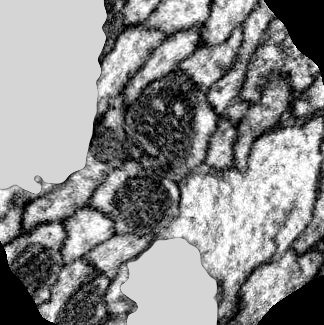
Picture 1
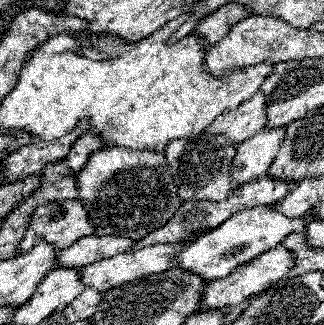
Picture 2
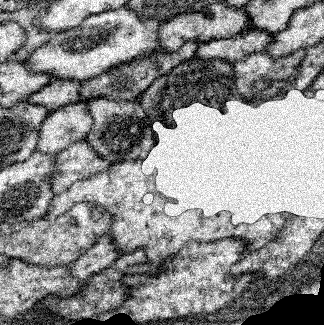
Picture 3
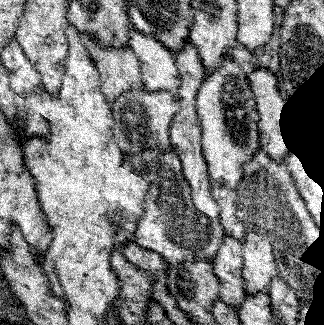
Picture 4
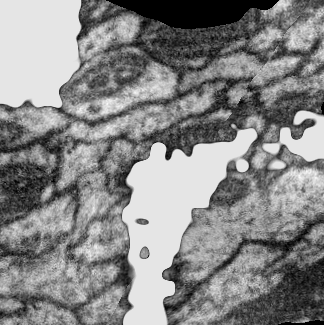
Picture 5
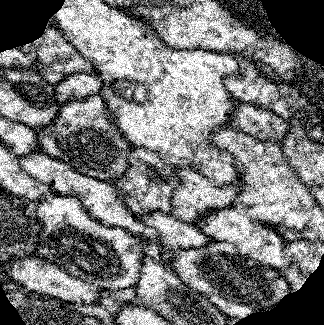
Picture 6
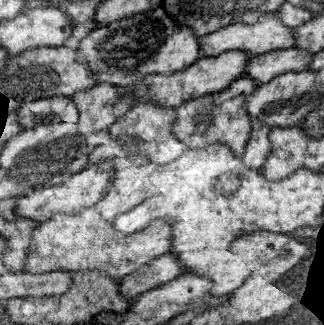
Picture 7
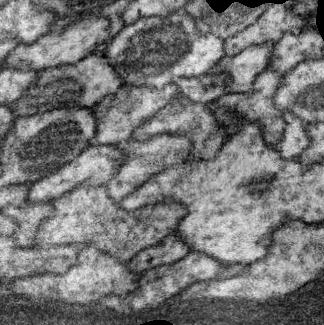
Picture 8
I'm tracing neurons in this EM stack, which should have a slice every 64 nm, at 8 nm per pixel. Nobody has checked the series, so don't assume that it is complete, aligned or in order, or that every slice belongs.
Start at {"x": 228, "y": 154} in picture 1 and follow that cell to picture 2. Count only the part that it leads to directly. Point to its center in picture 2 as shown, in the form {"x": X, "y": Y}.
{"x": 75, "y": 158}

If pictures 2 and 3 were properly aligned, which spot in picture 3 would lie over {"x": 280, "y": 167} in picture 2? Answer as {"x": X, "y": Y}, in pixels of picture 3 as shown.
{"x": 31, "y": 119}

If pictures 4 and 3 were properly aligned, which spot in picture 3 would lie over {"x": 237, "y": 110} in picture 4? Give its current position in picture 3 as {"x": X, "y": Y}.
{"x": 100, "y": 31}

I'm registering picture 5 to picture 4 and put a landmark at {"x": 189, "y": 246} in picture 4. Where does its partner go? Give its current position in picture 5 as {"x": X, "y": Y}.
{"x": 240, "y": 116}

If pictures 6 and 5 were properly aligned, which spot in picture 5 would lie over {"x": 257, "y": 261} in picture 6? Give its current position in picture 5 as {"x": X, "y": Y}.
{"x": 24, "y": 211}

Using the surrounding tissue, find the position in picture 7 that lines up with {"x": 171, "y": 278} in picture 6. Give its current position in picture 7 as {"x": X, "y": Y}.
{"x": 54, "y": 91}

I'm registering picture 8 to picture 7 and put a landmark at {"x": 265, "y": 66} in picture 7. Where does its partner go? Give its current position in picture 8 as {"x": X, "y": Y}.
{"x": 276, "y": 62}

